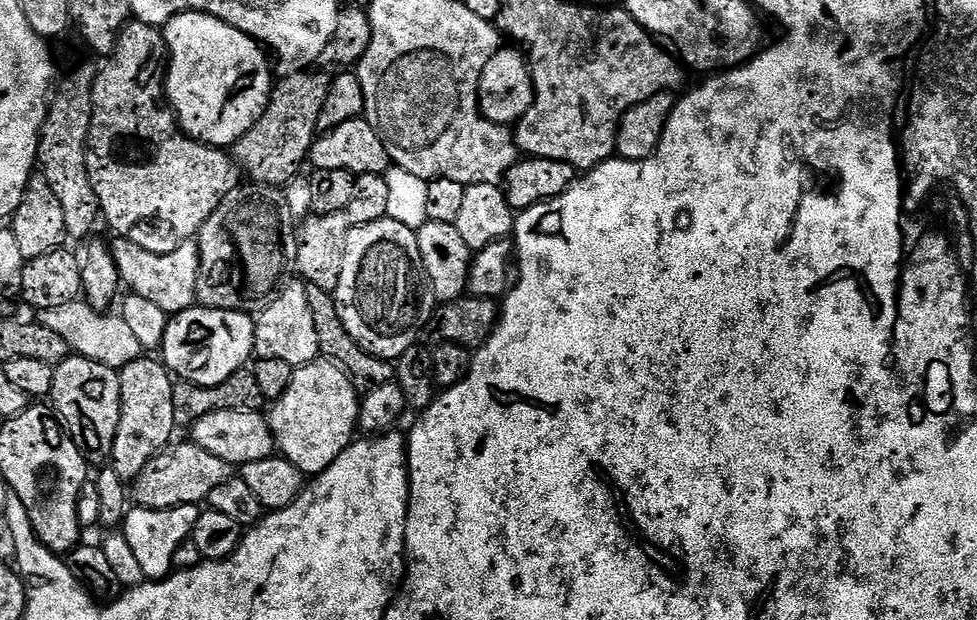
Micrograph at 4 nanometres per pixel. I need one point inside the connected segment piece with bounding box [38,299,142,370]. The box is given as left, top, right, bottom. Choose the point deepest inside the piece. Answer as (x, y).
(101, 337)

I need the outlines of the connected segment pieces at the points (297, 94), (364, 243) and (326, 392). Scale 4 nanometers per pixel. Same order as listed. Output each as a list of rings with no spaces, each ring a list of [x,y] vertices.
[[[296,72],[285,80],[275,81],[266,110],[254,127],[236,141],[234,159],[243,175],[260,186],[287,186],[301,175],[300,163],[309,159],[312,141],[316,139],[316,119],[326,102],[332,76],[324,72]]]
[[[389,218],[366,226],[349,227],[344,243],[342,274],[334,293],[336,309],[350,334],[363,352],[382,360],[395,362],[419,341],[419,332],[434,311],[434,300],[420,267],[420,251],[416,232]]]
[[[317,358],[293,371],[286,394],[275,400],[266,419],[284,459],[311,478],[326,471],[352,443],[358,432],[360,402],[347,372],[334,360]]]

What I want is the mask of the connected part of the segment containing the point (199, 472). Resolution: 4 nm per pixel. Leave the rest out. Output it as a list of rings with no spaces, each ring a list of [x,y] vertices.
[[[173,442],[163,448],[153,460],[136,475],[130,484],[130,496],[139,507],[166,510],[174,506],[187,504],[203,505],[214,486],[222,486],[222,482],[233,479],[233,465],[222,458],[202,450],[198,445],[185,442]]]

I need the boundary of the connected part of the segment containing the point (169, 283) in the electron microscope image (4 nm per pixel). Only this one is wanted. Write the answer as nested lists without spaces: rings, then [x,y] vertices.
[[[128,236],[115,237],[111,243],[112,257],[115,266],[120,271],[121,281],[128,284],[133,293],[146,302],[154,302],[158,310],[169,314],[184,312],[197,303],[196,286],[198,274],[200,273],[200,248],[195,239],[185,240],[177,243],[177,248],[169,252],[151,252],[148,248],[130,240]]]

